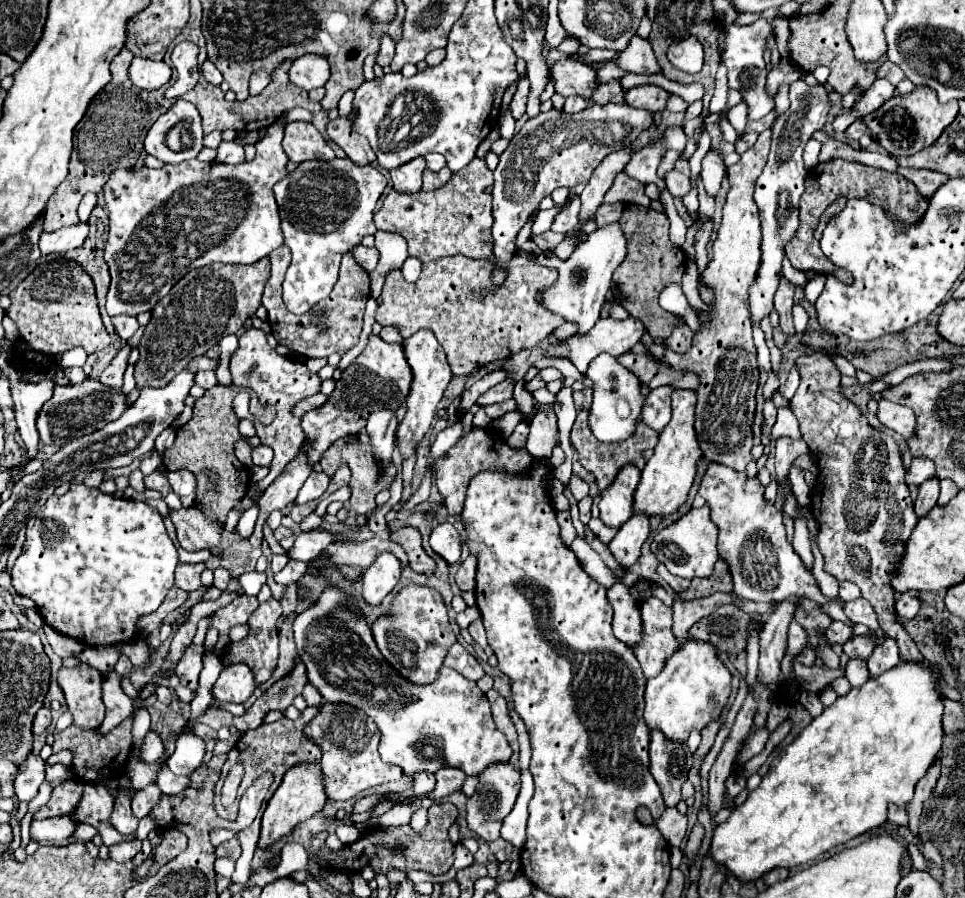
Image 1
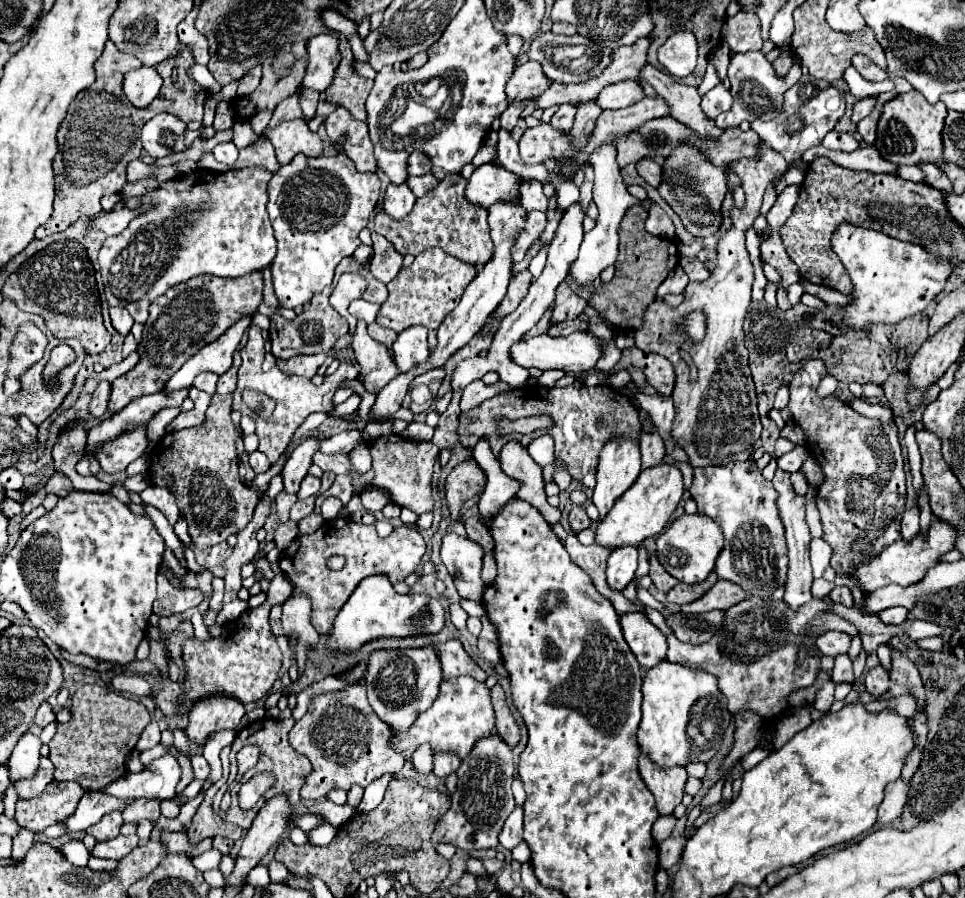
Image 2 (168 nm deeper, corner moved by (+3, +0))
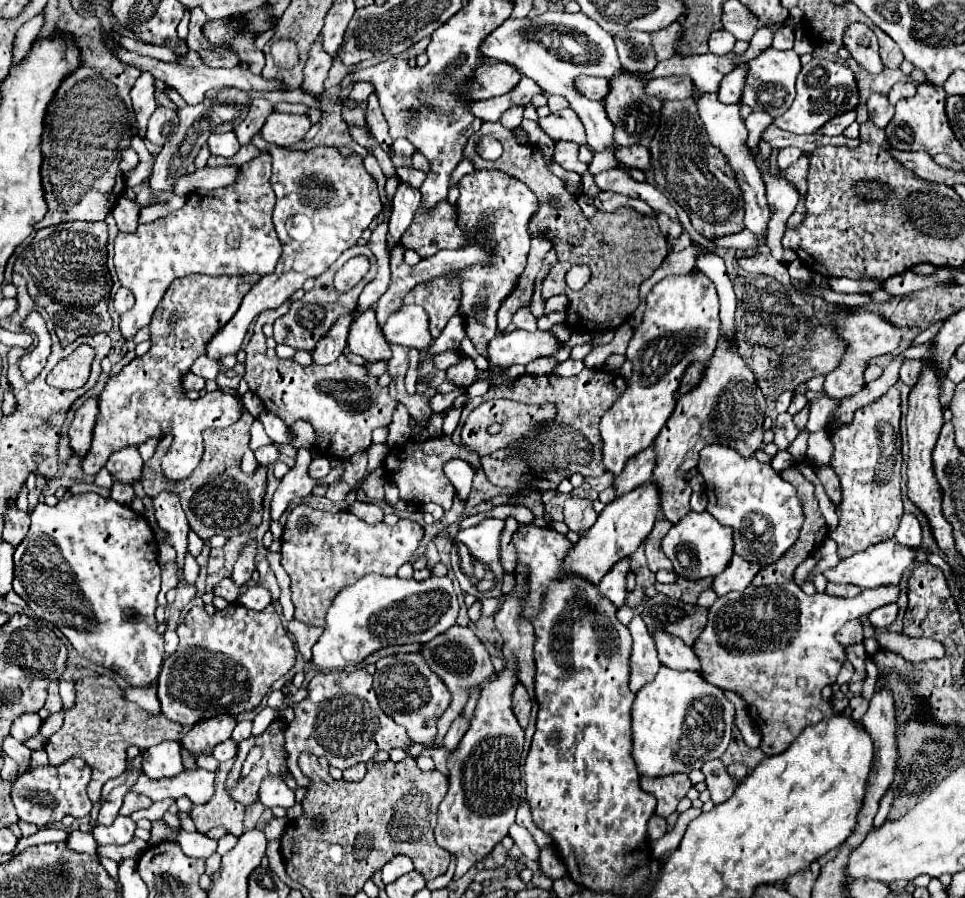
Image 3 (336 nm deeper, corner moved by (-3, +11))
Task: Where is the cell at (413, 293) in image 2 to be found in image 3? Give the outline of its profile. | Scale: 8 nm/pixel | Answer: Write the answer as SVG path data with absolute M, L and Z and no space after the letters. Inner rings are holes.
M433 279L427 283L415 285L403 299L403 303L415 303L425 309L429 315L429 331L433 337L439 337L445 329L449 317L457 313L457 297L461 297L461 289L453 285L453 281Z

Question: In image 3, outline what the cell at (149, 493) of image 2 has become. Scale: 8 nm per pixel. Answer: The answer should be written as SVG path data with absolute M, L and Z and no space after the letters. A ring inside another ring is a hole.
M159 493L159 497L153 499L155 505L155 517L159 527L169 533L165 537L165 541L177 551L177 579L183 581L183 559L187 555L187 533L189 533L189 525L185 519L185 513L181 509L179 497L173 493Z

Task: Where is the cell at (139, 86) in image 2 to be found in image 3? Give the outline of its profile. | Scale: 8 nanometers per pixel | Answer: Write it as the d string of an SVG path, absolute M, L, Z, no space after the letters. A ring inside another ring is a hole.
M141 73L141 77L135 81L131 89L133 99L133 111L135 111L135 125L137 125L137 137L145 139L145 127L149 117L153 115L157 103L155 103L155 77L149 77L149 73Z

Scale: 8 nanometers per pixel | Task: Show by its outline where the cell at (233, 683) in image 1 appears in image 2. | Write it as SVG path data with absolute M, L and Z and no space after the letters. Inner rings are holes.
M233 696L201 698L189 712L187 736L193 742L205 742L205 738L215 730L237 728L243 714L243 704Z

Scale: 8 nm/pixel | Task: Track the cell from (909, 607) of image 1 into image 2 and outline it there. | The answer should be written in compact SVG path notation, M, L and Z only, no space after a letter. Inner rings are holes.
M895 606L895 608L887 608L887 610L883 610L883 612L879 614L879 618L881 618L885 624L901 624L901 622L905 622L907 614L909 614L907 608L903 608L903 606Z

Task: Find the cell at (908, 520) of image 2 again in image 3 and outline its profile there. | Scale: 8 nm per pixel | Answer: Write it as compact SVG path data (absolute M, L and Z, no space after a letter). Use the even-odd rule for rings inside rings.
M905 513L901 517L901 525L899 525L897 533L895 533L895 539L903 547L909 547L909 549L917 549L919 547L919 543L921 543L921 525L919 525L915 515Z

